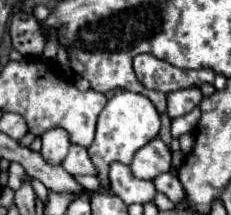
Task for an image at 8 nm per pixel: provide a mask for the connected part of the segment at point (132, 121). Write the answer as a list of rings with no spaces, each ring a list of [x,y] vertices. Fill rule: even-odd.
[[[118,91],[114,97],[108,99],[106,107],[98,115],[98,127],[96,127],[96,137],[94,143],[88,147],[88,155],[92,163],[96,165],[96,177],[102,185],[100,193],[112,195],[110,191],[110,181],[108,181],[108,169],[114,161],[130,165],[134,159],[134,153],[144,147],[148,141],[152,141],[160,131],[160,115],[154,109],[154,105],[138,93],[132,91]]]

